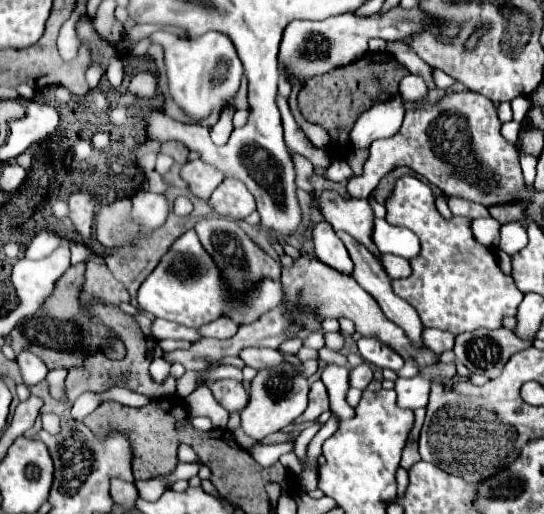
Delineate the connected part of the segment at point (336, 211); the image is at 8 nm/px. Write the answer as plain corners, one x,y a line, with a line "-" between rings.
323,192
319,196
319,206
325,216
325,220
335,228
351,234
355,240
359,240
375,258
381,256
377,250
371,230
373,230
373,208
367,200
355,200
347,196
339,196
337,192

